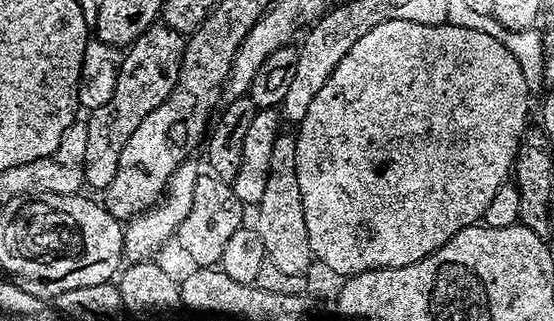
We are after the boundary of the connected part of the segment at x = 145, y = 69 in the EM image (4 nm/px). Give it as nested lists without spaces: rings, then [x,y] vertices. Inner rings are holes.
[[[161,22],[151,24],[140,38],[136,38],[125,49],[116,78],[116,88],[112,98],[104,106],[91,111],[85,121],[88,130],[88,143],[84,150],[85,187],[105,190],[116,178],[116,166],[120,162],[120,150],[124,150],[124,142],[172,94],[180,74],[182,51],[186,49],[183,33],[167,28]]]

